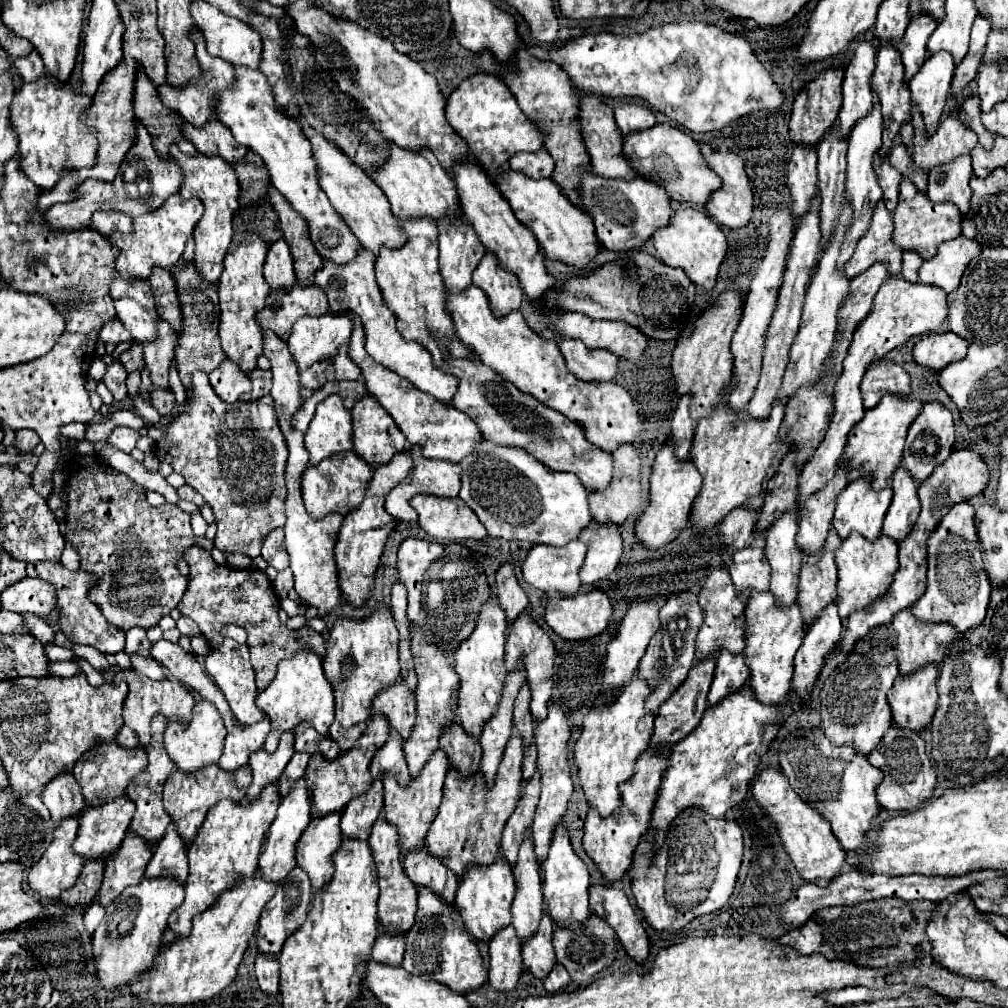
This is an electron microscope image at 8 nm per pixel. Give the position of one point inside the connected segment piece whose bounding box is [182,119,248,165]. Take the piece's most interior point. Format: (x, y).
(213, 140)

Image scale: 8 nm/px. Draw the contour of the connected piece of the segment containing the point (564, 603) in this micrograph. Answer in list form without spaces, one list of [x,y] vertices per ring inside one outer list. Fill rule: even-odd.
[[[602,591],[550,599],[544,619],[562,639],[588,639],[602,633],[612,617],[612,603]]]

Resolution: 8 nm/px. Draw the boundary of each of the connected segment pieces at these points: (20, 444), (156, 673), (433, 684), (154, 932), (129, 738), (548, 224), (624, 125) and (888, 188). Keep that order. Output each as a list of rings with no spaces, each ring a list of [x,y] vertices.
[[[20,429],[20,431],[16,431],[16,443],[14,443],[14,447],[18,449],[20,455],[30,453],[38,443],[40,443],[40,437],[36,435],[36,431],[32,431],[32,429]]]
[[[134,655],[132,657],[132,665],[136,671],[140,671],[142,675],[146,675],[148,679],[152,681],[164,681],[166,679],[166,673],[164,669],[160,667],[160,663],[156,663],[154,659],[144,659],[140,655]]]
[[[412,631],[412,657],[414,669],[418,675],[418,689],[416,689],[416,727],[412,737],[404,743],[404,757],[408,763],[410,777],[416,777],[432,753],[438,749],[438,739],[442,737],[444,729],[458,723],[458,673],[448,663],[446,651],[440,651],[436,645],[428,645],[420,631]]]
[[[142,879],[140,885],[136,887],[128,887],[108,909],[104,915],[104,921],[100,923],[100,927],[96,929],[94,937],[92,937],[92,957],[96,961],[96,971],[94,977],[98,979],[98,983],[106,989],[106,991],[118,991],[134,981],[138,981],[140,977],[148,975],[154,965],[156,965],[156,957],[160,955],[162,949],[162,933],[168,927],[168,915],[182,905],[184,901],[184,887],[176,885],[176,881],[172,879]]]
[[[124,727],[122,731],[120,731],[120,737],[118,737],[118,745],[120,747],[126,747],[126,749],[132,749],[132,747],[138,747],[138,737],[136,737],[136,733],[130,729],[130,727]]]
[[[508,171],[502,173],[496,183],[500,193],[508,199],[510,207],[514,209],[516,219],[520,219],[534,233],[548,259],[562,261],[566,265],[572,265],[574,269],[584,269],[584,265],[598,255],[600,241],[594,233],[592,217],[576,205],[572,205],[554,185],[552,179],[530,179],[522,173]]]
[[[628,103],[628,105],[618,107],[614,113],[616,113],[616,123],[618,123],[622,135],[634,133],[634,131],[644,131],[644,129],[656,125],[654,113],[640,105]]]
[[[878,152],[874,156],[873,167],[876,169],[876,177],[878,177],[878,185],[884,193],[884,205],[890,213],[894,213],[896,205],[898,205],[898,187],[900,187],[900,173],[896,173],[896,169],[892,169],[888,165],[888,157],[880,157]]]

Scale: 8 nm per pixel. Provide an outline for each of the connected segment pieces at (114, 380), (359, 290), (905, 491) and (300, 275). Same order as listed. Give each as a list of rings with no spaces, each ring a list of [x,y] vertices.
[[[116,361],[116,363],[112,363],[108,367],[106,377],[102,379],[104,385],[110,389],[110,393],[114,395],[116,401],[124,401],[126,399],[126,377],[128,377],[126,369]]]
[[[362,249],[358,253],[358,257],[346,265],[334,265],[330,261],[324,261],[324,267],[316,273],[316,285],[326,293],[332,313],[348,309],[348,311],[354,311],[362,319],[364,331],[366,331],[366,351],[374,361],[378,361],[380,365],[406,377],[408,381],[412,381],[412,385],[416,385],[416,389],[430,393],[444,403],[450,403],[458,389],[458,379],[452,377],[450,373],[444,373],[442,369],[436,369],[430,353],[422,345],[418,345],[414,341],[408,343],[400,337],[400,333],[396,329],[396,317],[388,309],[388,305],[376,285],[374,261],[376,261],[376,257],[368,249]]]
[[[898,467],[894,477],[892,477],[892,505],[884,517],[884,529],[882,533],[890,539],[894,539],[896,543],[904,541],[916,519],[920,513],[920,501],[918,501],[918,493],[916,493],[916,481],[912,477],[908,477],[904,467]]]
[[[272,185],[268,189],[268,201],[278,213],[284,241],[288,243],[290,253],[294,257],[296,283],[300,283],[302,287],[314,285],[314,273],[322,267],[322,259],[316,253],[316,249],[312,249],[312,241],[308,237],[304,219],[288,205],[288,201],[284,201],[284,197]]]

